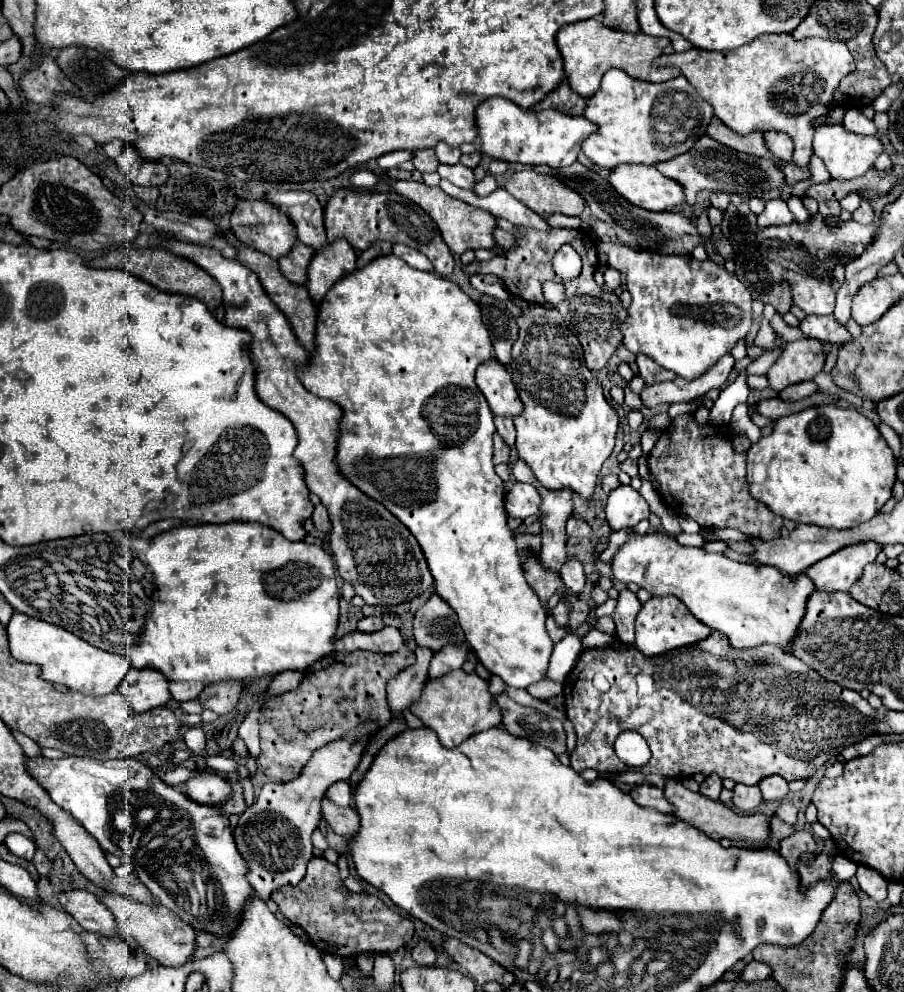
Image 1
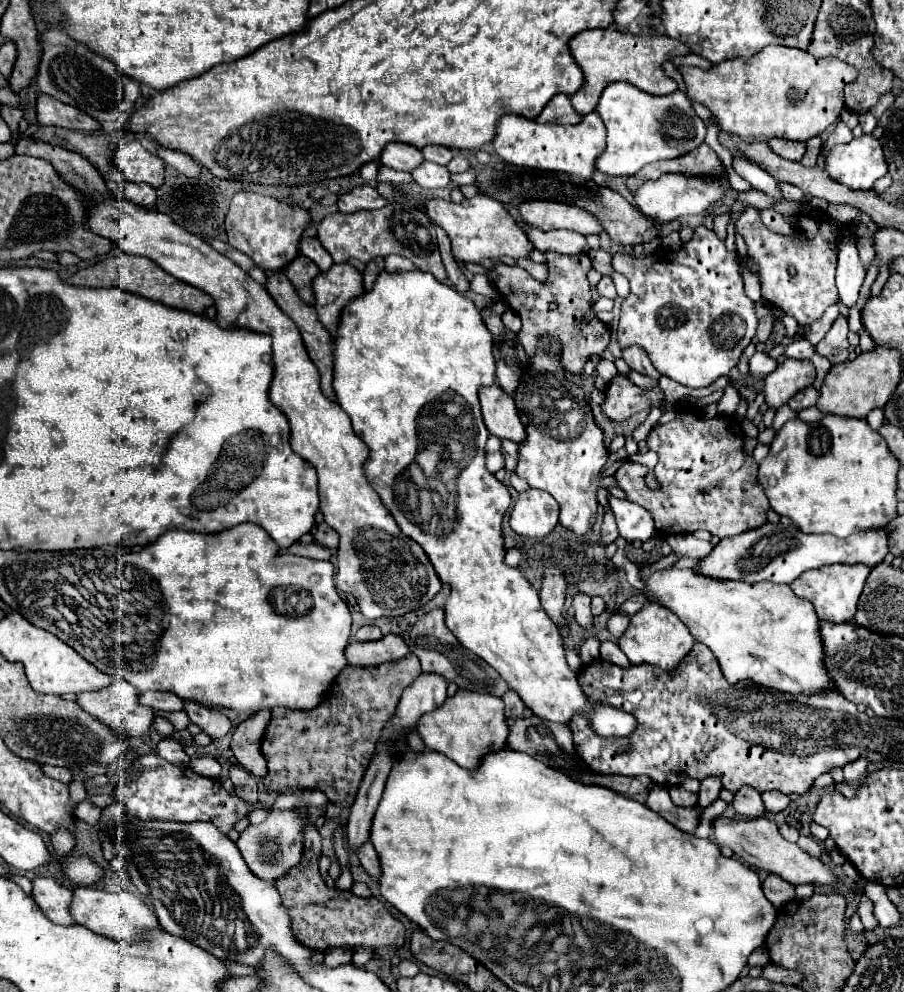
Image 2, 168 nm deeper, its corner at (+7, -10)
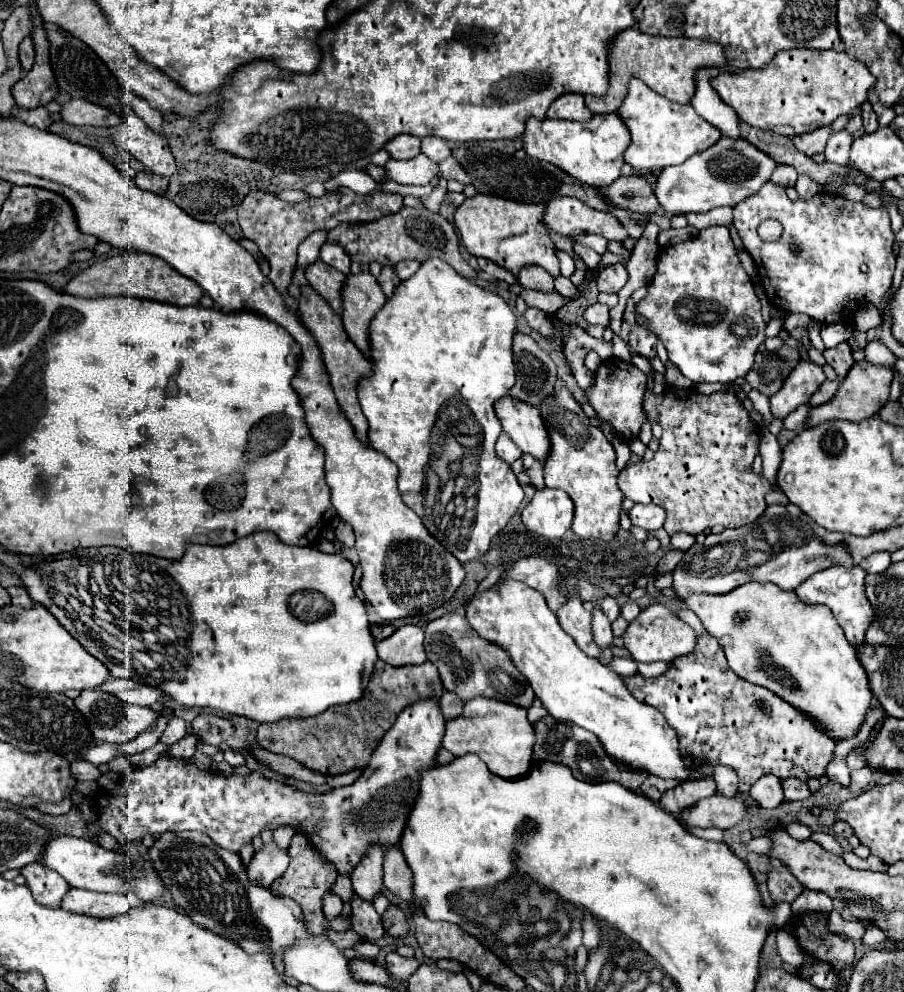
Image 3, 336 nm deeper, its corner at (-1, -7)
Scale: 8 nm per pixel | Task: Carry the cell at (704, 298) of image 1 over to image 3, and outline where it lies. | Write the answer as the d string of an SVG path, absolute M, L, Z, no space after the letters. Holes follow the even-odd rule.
M707 227L701 229L695 239L661 249L657 259L657 273L647 287L647 295L635 305L635 315L647 319L645 327L663 341L671 363L695 385L731 385L735 379L747 375L747 371L753 367L753 357L759 343L765 341L761 301L741 265L727 227Z

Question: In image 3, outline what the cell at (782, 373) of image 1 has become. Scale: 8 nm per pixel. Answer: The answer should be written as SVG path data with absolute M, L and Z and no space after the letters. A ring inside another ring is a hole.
M801 359L797 367L789 373L789 379L785 379L781 391L771 397L771 413L773 417L785 419L795 407L807 405L809 397L819 389L819 385L825 381L825 373L821 365Z

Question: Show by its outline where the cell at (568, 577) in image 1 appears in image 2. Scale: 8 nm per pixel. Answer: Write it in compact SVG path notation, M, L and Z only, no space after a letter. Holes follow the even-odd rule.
M575 594L573 596L575 606L575 620L581 628L589 630L593 626L593 614L591 614L591 598L587 594Z

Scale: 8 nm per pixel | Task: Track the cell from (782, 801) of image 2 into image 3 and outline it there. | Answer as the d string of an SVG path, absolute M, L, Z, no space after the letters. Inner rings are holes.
M795 777L785 779L781 785L783 785L783 797L785 797L785 801L803 801L803 799L811 797L809 787L803 781L795 779Z

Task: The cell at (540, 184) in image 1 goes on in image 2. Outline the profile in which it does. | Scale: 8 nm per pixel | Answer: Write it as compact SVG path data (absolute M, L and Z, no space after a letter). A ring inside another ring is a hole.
M533 200L521 204L519 212L529 226L539 230L565 228L579 232L583 236L603 232L601 222L597 222L593 214L581 210L579 206L565 206L561 202L549 202L549 200Z

